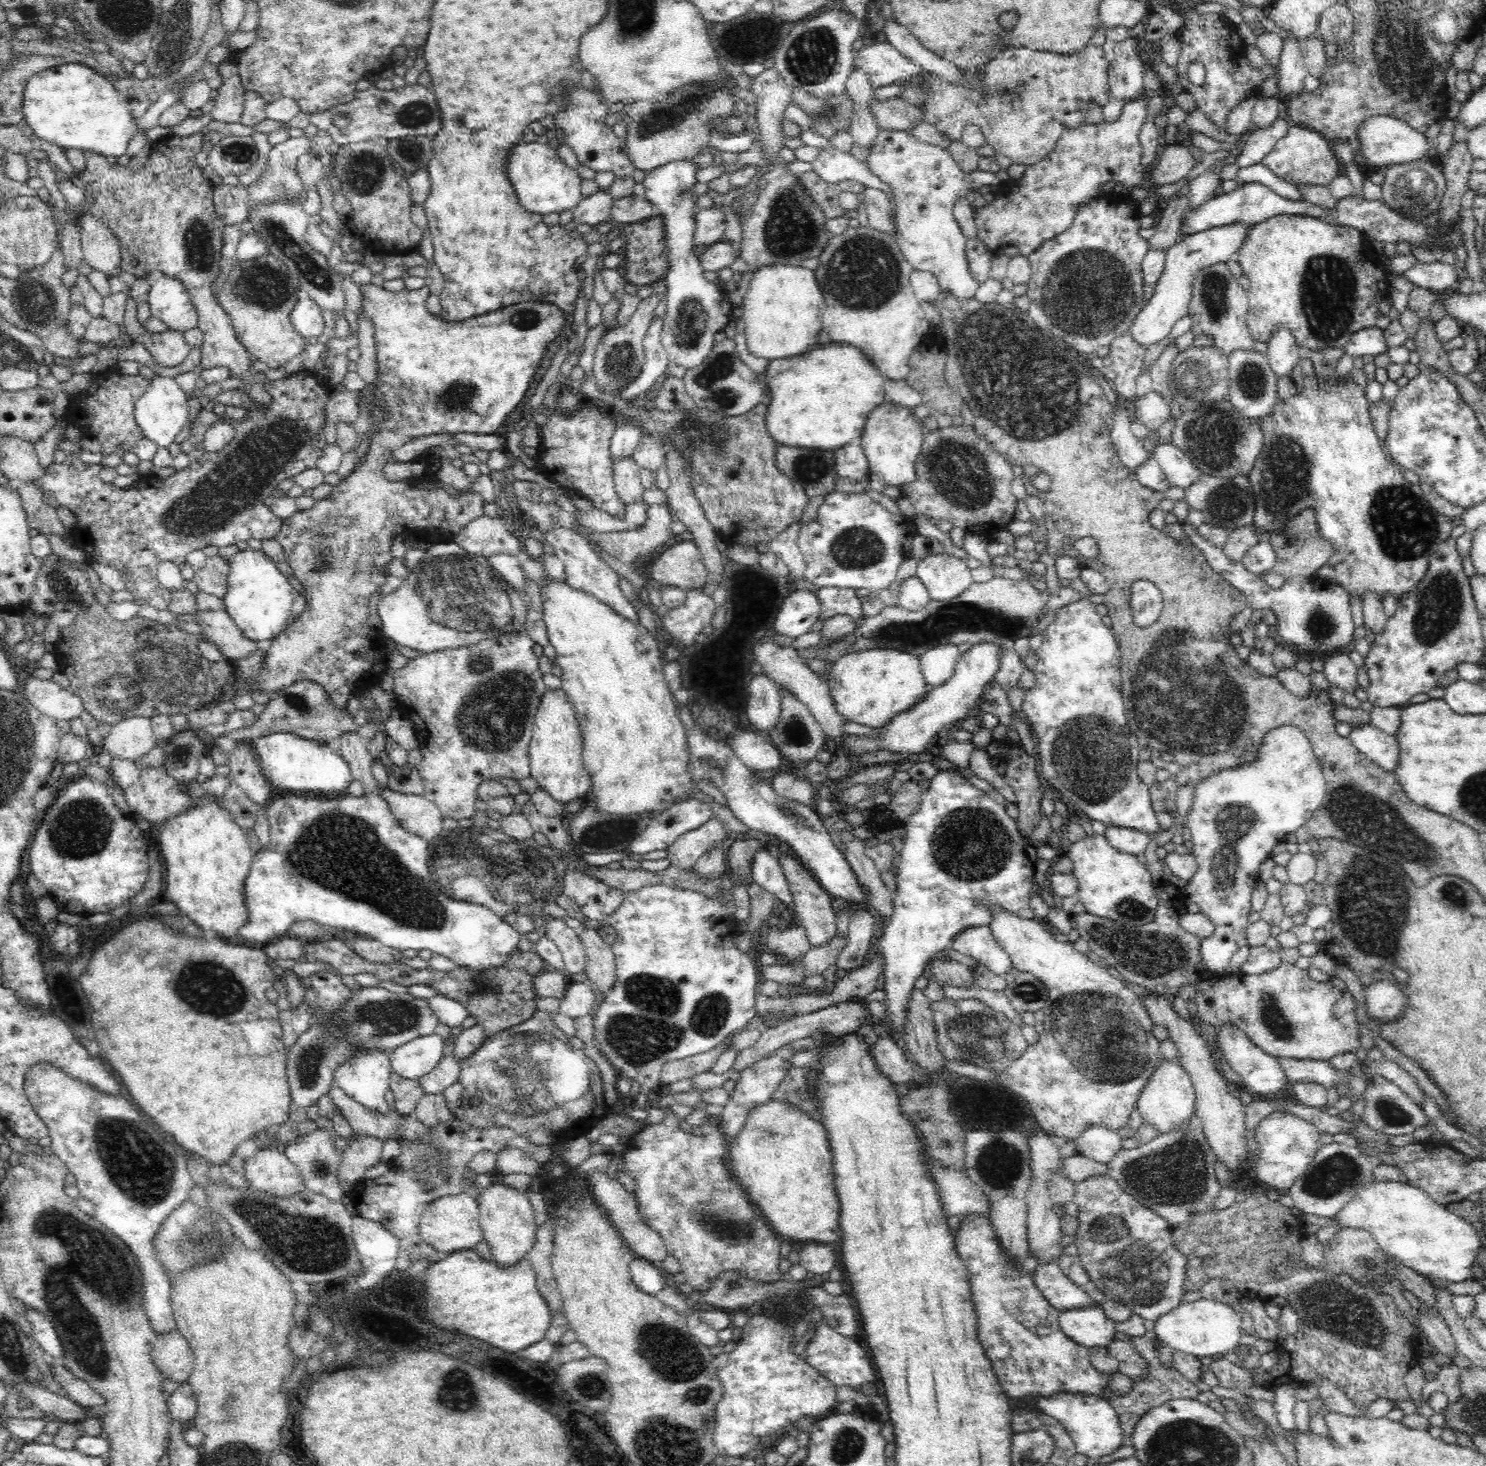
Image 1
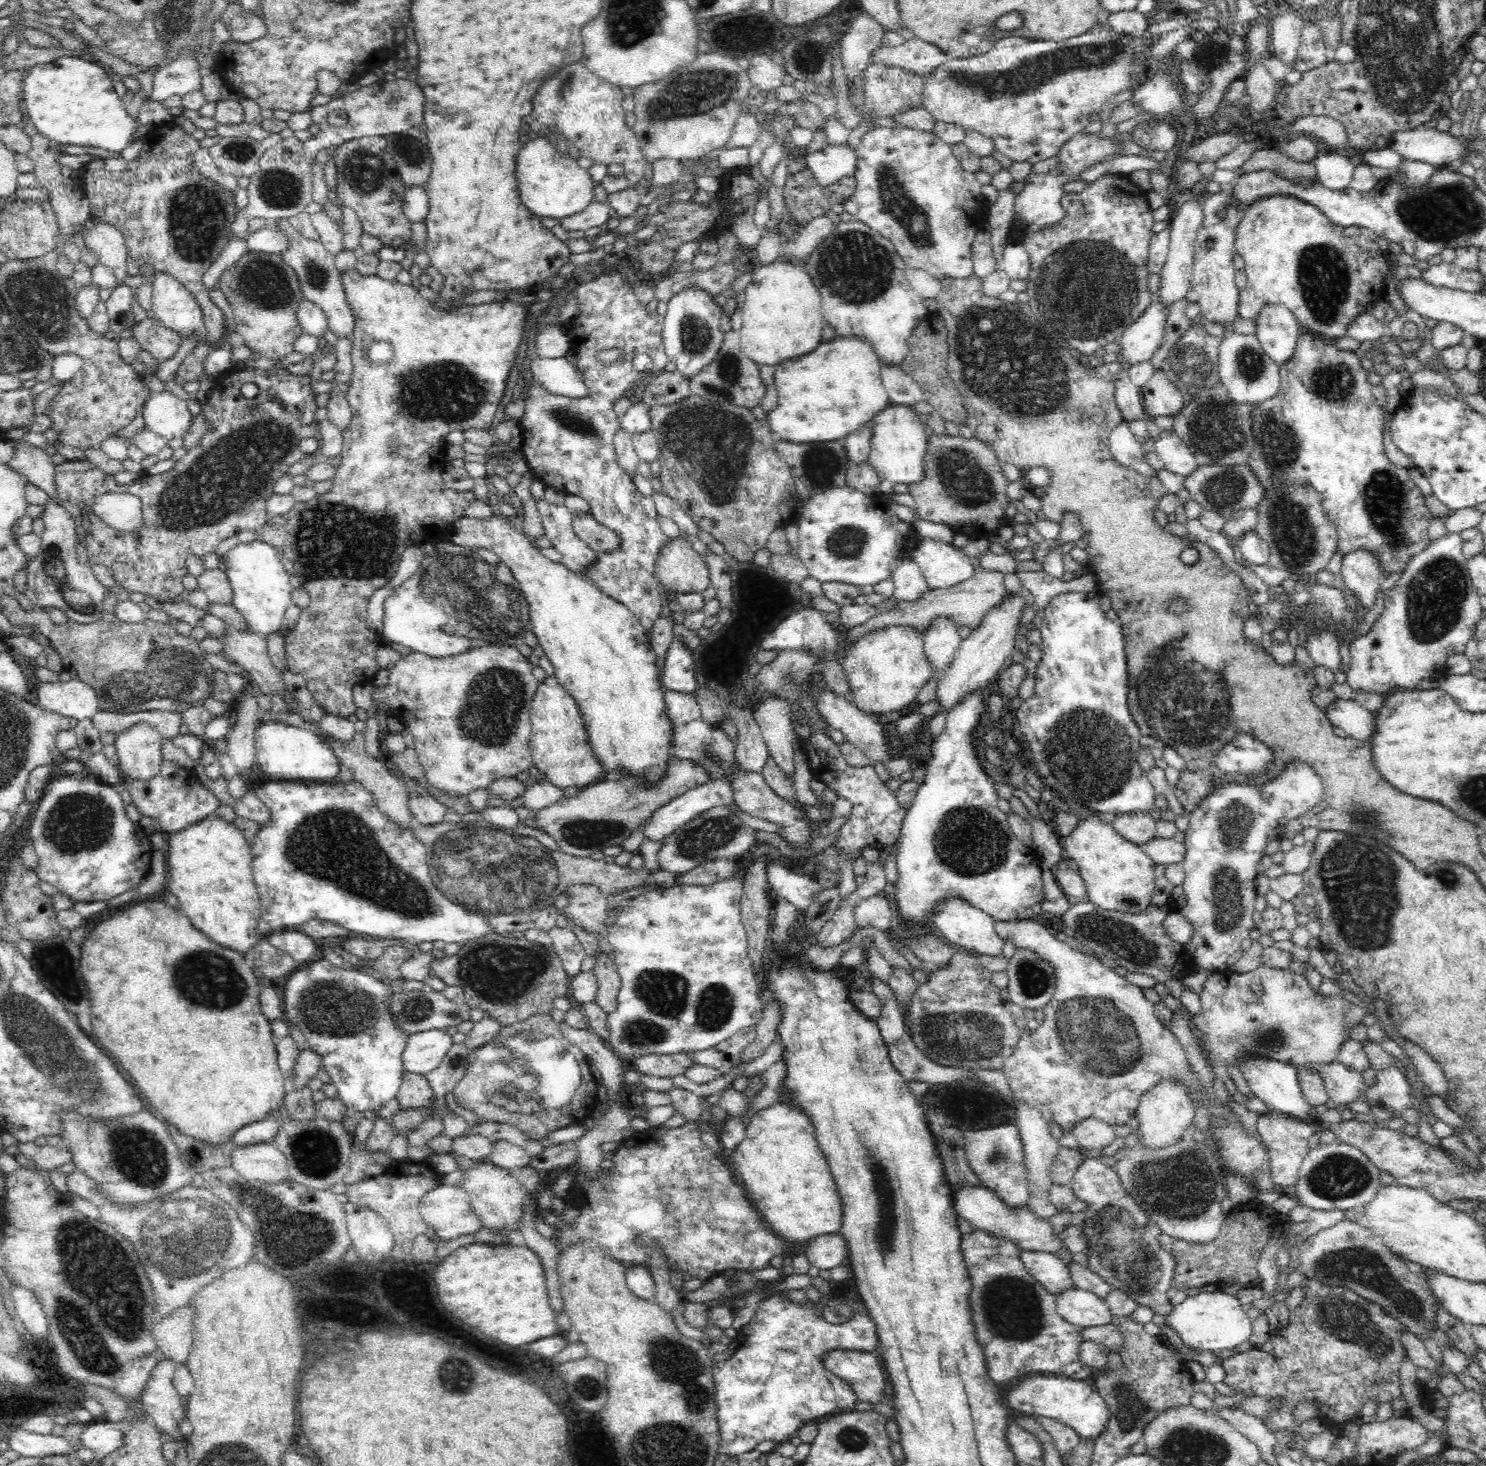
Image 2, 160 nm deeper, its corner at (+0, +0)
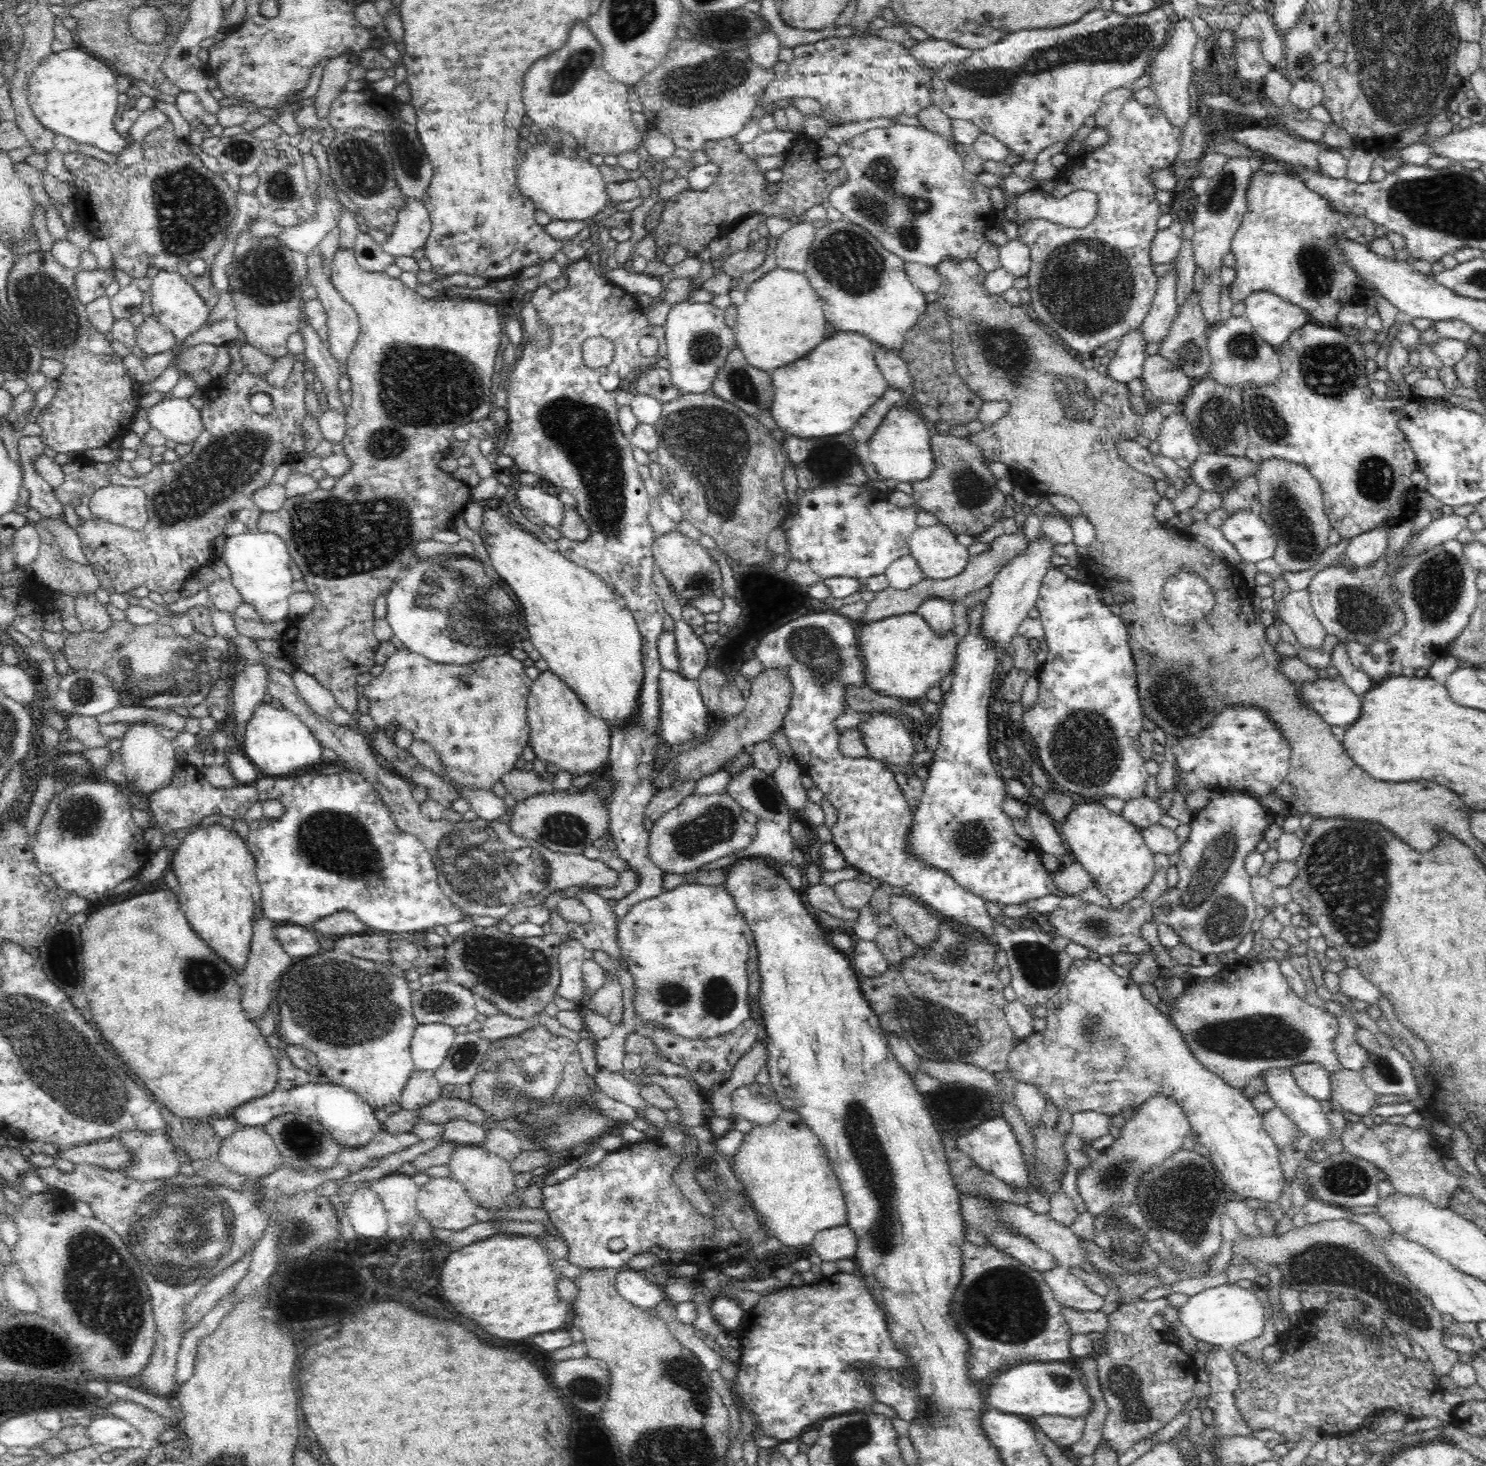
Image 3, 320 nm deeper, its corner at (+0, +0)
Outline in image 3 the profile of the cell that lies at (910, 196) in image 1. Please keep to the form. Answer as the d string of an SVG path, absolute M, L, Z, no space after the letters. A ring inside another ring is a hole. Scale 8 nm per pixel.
M895 124L888 128L872 128L860 134L855 135L850 140L851 152L843 158L843 168L847 172L847 179L844 184L837 186L829 194L831 206L834 206L845 220L865 228L874 238L880 241L880 244L905 260L906 263L920 263L926 266L936 268L938 263L944 259L975 259L980 245L986 242L986 230L997 227L997 209L990 202L990 190L988 186L979 181L978 175L969 173L964 166L962 156L956 152L953 144L948 140L938 136L934 132L926 130L924 127L909 126L904 124Z

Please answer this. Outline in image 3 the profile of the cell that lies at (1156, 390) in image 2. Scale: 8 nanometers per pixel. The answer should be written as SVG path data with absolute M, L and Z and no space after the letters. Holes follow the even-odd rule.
M1160 354L1145 358L1140 379L1149 400L1156 405L1168 402L1180 406L1192 387L1190 377Z

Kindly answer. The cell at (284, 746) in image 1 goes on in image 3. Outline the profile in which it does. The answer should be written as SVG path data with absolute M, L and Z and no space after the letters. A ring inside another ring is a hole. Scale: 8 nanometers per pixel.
M264 701L256 705L245 726L243 754L268 777L298 776L312 772L325 762L322 759L322 748L311 730L292 711L276 709Z

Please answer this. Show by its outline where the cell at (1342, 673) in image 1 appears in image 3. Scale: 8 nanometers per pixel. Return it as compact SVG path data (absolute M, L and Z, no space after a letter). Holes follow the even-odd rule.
M1307 589L1284 595L1284 600L1276 604L1274 613L1277 621L1290 625L1298 639L1297 644L1310 649L1322 649L1327 632L1314 614Z

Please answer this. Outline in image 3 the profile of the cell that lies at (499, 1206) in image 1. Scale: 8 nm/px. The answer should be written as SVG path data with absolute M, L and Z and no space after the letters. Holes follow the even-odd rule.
M456 1144L446 1166L449 1168L452 1178L464 1186L470 1199L483 1208L506 1209L505 1198L518 1190L514 1185L515 1174L511 1171L509 1162L494 1153L489 1153L481 1144Z

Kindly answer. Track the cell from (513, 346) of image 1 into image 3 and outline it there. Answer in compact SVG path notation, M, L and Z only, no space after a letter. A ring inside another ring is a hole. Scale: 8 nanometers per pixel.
M338 248L331 261L331 282L336 290L343 296L343 299L354 307L357 312L360 330L356 344L350 353L347 366L347 376L351 379L352 402L346 410L346 434L341 440L345 454L350 458L351 468L342 477L337 479L332 490L322 490L318 488L313 492L308 492L304 496L294 496L284 502L283 508L278 512L262 512L258 520L255 531L272 532L281 540L285 541L292 560L296 563L302 573L304 581L308 585L308 592L314 596L314 609L312 612L304 614L300 620L287 628L280 640L283 648L283 657L288 659L294 666L300 667L302 671L312 675L324 688L330 690L338 706L346 712L354 713L358 708L359 694L356 692L356 676L363 672L370 672L370 668L376 664L375 654L378 645L381 643L374 635L374 609L375 600L382 594L388 595L393 588L393 584L401 577L414 562L418 561L414 557L414 547L425 540L431 540L434 532L448 530L450 522L456 520L461 512L472 502L470 490L466 484L461 483L452 474L443 472L438 468L438 463L442 461L451 451L451 444L454 439L453 430L469 422L478 422L482 418L488 418L492 413L490 405L490 389L492 389L492 374L494 374L494 359L500 338L504 331L505 316L502 306L494 301L478 300L476 298L461 298L452 295L440 295L437 298L424 298L416 289L408 288L399 278L392 278L384 272L368 272L364 270L356 259L353 250Z

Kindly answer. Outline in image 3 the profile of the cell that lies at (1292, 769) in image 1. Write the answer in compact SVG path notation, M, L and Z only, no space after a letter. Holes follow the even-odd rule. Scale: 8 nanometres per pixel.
M1213 791L1210 797L1208 804L1198 811L1190 823L1190 834L1188 840L1182 844L1180 848L1180 860L1177 862L1177 871L1178 871L1178 883L1174 887L1168 887L1166 892L1162 893L1156 900L1153 902L1153 920L1160 924L1165 924L1170 926L1172 931L1178 934L1178 937L1182 939L1182 944L1187 947L1190 947L1192 950L1198 951L1203 954L1221 954L1228 951L1234 951L1236 947L1242 942L1246 934L1252 931L1252 922L1256 920L1256 905L1257 902L1253 897L1253 892L1251 889L1251 876L1248 876L1248 873L1245 871L1245 864L1248 861L1257 858L1256 854L1256 843L1259 840L1263 840L1263 832L1266 827L1275 826L1273 806L1267 805L1264 802L1260 802L1247 794L1242 794L1238 791Z

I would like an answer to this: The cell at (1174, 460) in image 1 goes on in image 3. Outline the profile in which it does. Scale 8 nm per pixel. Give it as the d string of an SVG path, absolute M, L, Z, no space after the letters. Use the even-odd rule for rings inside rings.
M1181 410L1163 420L1157 441L1160 454L1176 461L1182 469L1190 469L1201 456L1196 435L1192 435L1192 427Z

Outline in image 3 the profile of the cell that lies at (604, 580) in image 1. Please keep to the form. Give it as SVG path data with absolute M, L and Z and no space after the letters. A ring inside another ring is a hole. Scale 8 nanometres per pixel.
M516 482L515 486L518 506L534 510L536 516L545 525L550 525L558 530L562 528L565 505L557 496L547 494L540 487L525 486Z

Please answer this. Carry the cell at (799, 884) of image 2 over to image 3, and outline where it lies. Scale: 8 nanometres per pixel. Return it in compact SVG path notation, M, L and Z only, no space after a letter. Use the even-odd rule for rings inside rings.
M823 883L816 885L805 884L806 902L816 908L823 910L827 914L831 914L834 918L840 918L844 922L858 922L860 912L856 909L848 909L842 905L842 901L838 899L834 887L829 887Z

